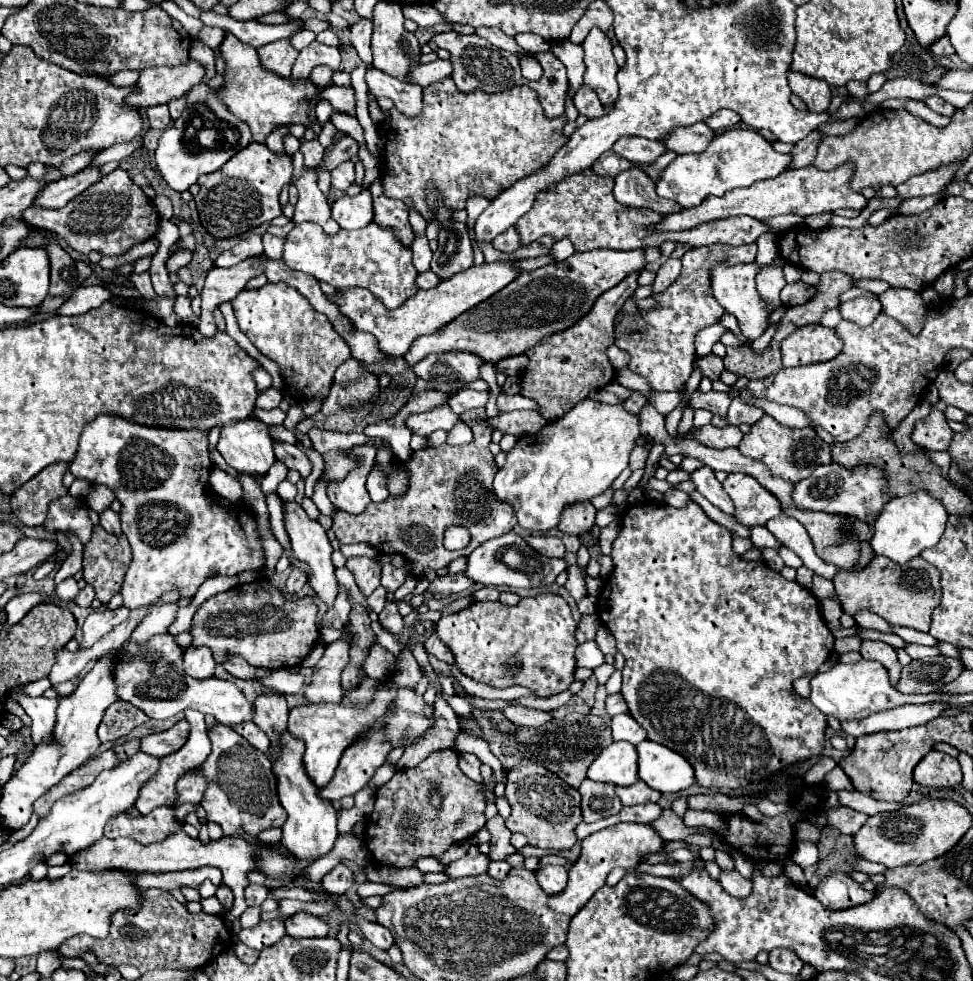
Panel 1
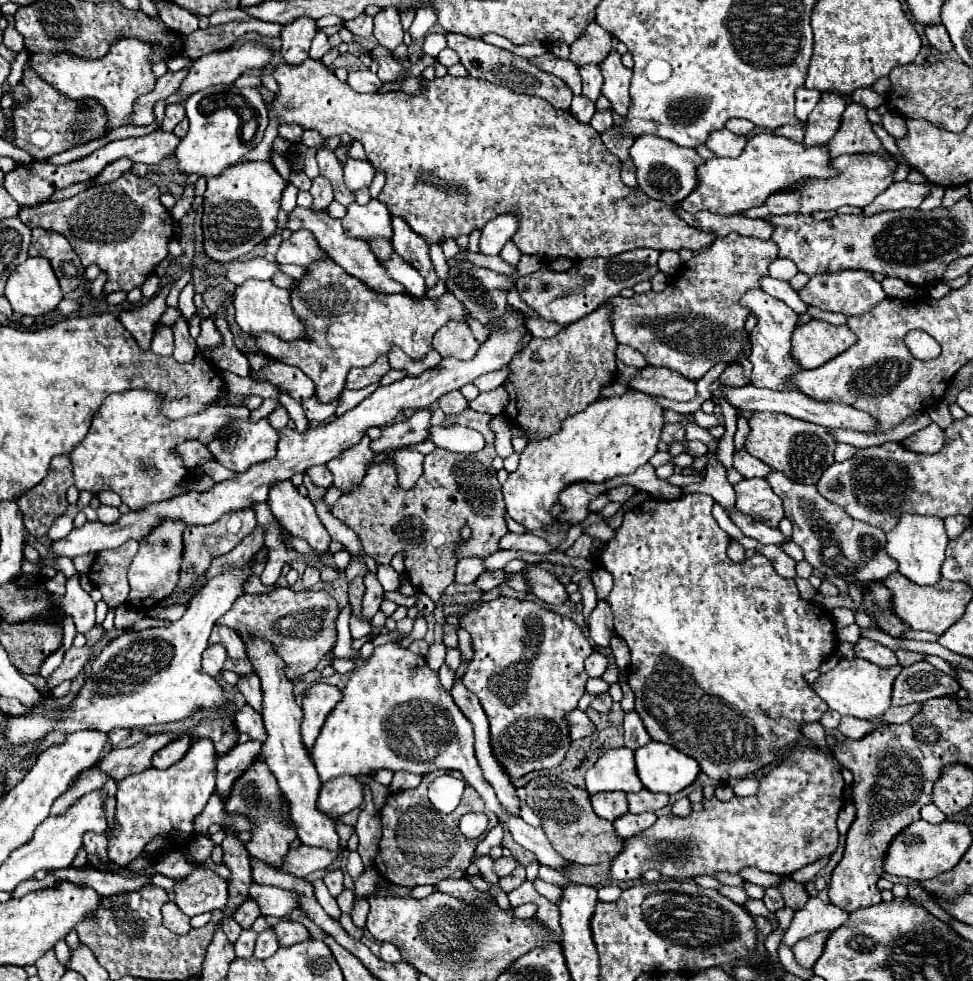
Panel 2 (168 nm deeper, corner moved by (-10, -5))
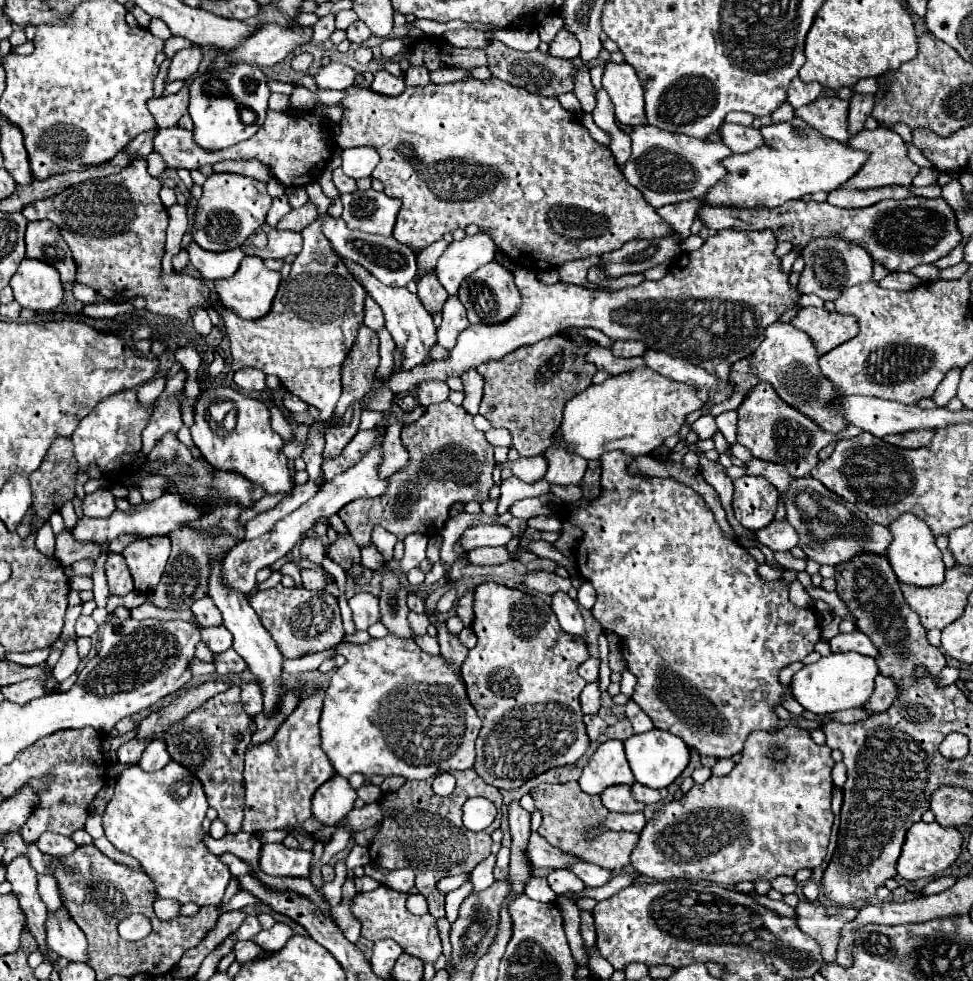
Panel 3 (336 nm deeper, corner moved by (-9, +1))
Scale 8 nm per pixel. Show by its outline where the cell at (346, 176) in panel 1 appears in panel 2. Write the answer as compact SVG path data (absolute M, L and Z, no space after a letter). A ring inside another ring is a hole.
M348 158L344 164L344 182L350 192L366 188L374 178L374 168L368 160Z

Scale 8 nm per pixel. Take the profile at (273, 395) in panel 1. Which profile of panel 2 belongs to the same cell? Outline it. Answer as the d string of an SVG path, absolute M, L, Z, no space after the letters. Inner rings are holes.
M280 404L270 416L268 416L268 420L270 420L270 424L276 428L276 430L282 430L286 424L288 424L288 420L290 420L290 416L288 416L288 412L286 412L286 408Z

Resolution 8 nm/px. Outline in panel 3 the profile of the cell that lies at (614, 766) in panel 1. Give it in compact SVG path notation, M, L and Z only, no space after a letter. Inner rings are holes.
M607 740L603 742L579 778L579 786L587 794L601 794L605 788L615 784L633 784L633 772L625 760L623 742Z

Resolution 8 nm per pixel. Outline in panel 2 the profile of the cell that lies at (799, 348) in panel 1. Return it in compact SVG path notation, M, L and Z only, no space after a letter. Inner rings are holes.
M810 320L798 326L792 336L792 358L802 368L818 368L836 358L856 342L848 326L832 326L822 320Z

